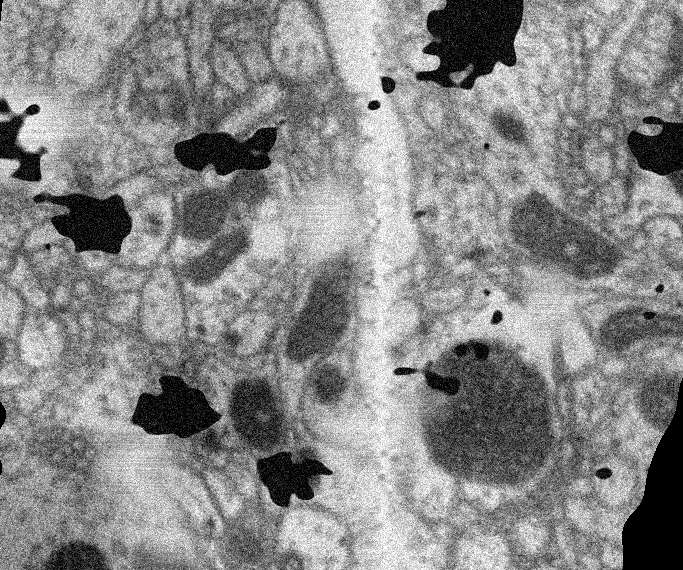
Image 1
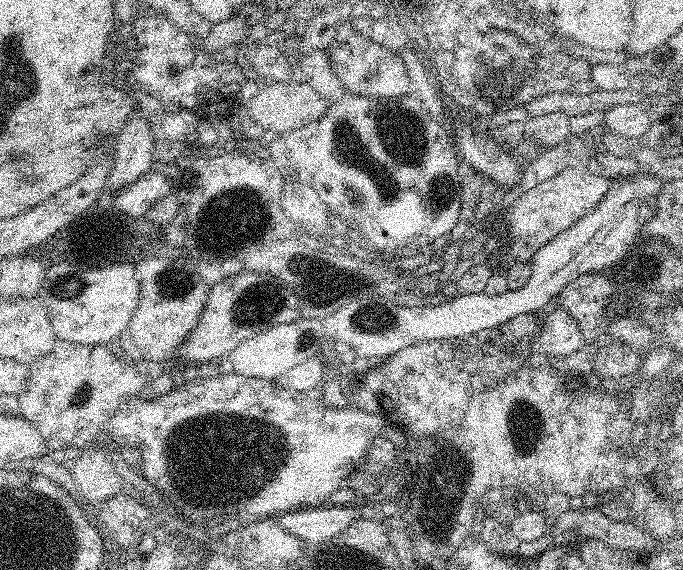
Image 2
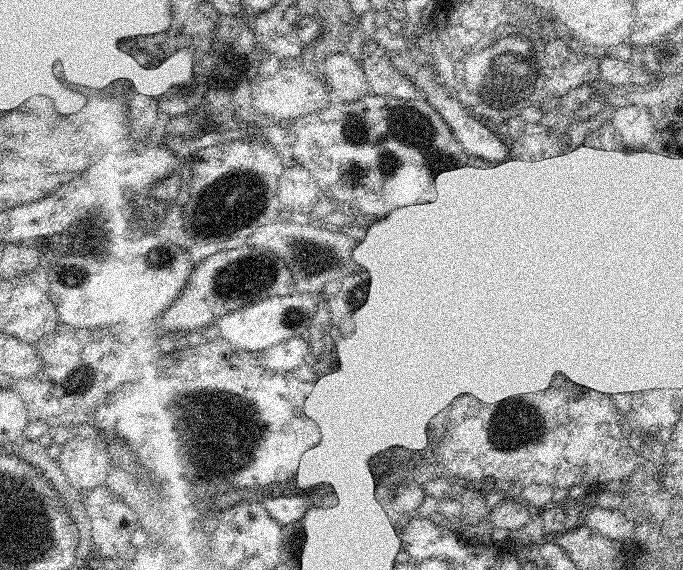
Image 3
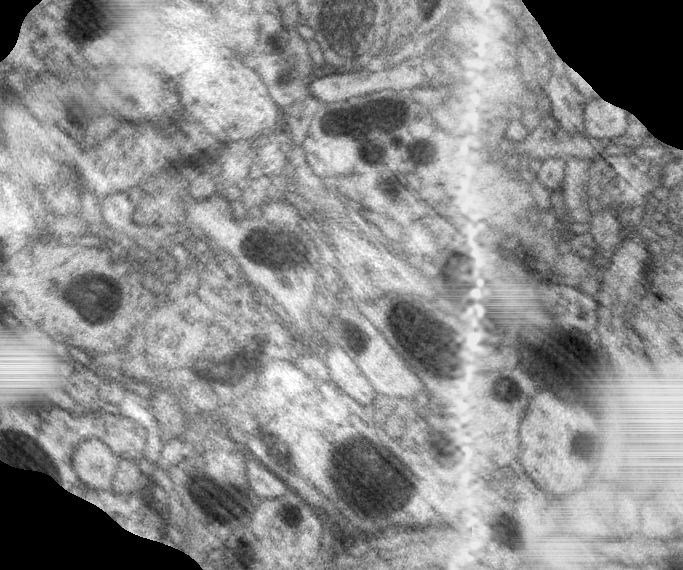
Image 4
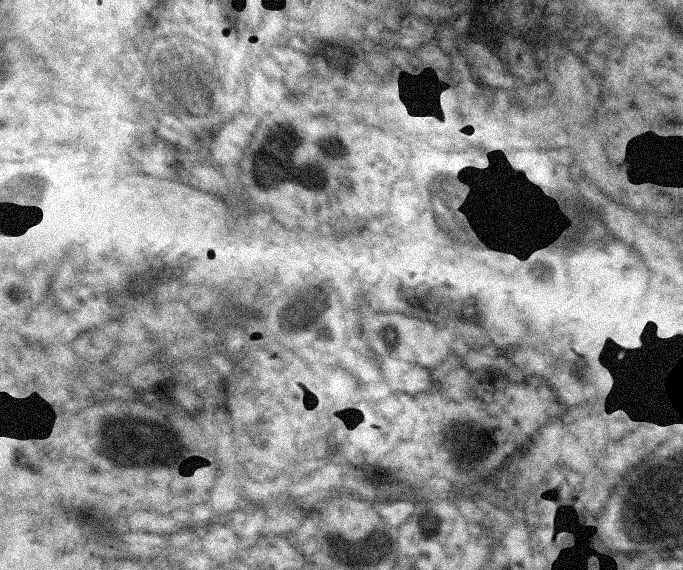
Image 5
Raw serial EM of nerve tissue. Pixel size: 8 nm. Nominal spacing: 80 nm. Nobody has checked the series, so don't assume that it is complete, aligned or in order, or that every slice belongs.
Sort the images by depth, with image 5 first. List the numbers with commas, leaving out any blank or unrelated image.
5, 4, 3, 2, 1

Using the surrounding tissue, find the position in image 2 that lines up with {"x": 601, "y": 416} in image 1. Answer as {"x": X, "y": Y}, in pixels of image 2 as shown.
{"x": 238, "y": 561}

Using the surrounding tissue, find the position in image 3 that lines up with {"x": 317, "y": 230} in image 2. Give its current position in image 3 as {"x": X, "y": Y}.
{"x": 309, "y": 207}

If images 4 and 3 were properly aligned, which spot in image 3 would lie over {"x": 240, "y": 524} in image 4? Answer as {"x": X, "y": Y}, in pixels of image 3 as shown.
{"x": 290, "y": 555}

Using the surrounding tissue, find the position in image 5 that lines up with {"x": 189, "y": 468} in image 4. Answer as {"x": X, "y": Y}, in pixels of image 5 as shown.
{"x": 335, "y": 548}

